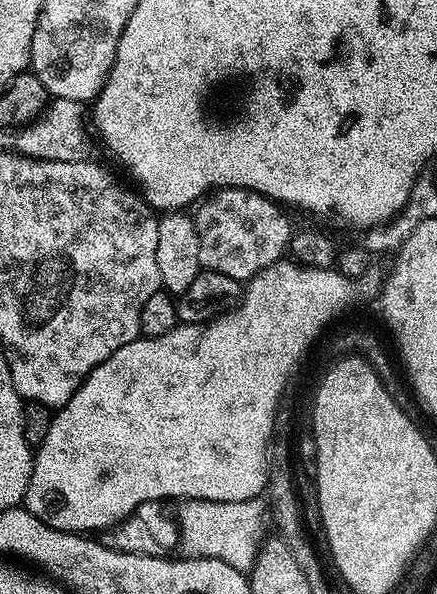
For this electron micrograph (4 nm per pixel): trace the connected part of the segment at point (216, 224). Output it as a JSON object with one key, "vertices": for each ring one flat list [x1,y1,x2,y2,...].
{"vertices":[[221,188,212,191,198,208,199,213,194,213,193,219,199,239,199,263,206,271,220,272,246,282,260,269,284,259,293,227,286,214,279,209,282,207,271,197,248,188]]}

